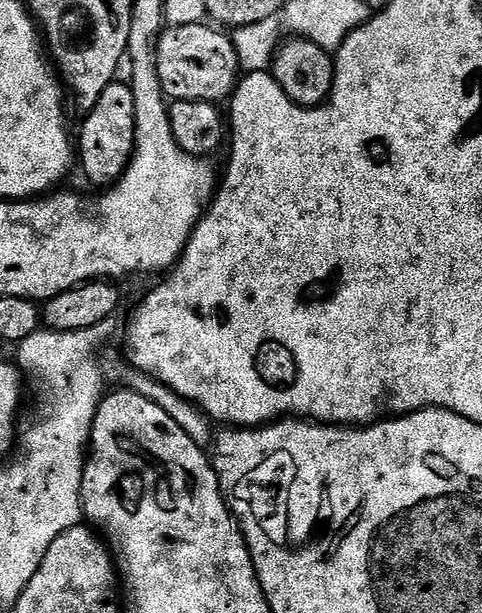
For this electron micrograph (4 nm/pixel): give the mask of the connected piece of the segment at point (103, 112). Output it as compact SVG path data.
M123 80L111 81L98 95L98 103L87 110L84 126L78 133L78 165L93 181L96 187L111 187L120 180L132 161L132 152L136 150L136 112L134 111L134 91L131 84Z

